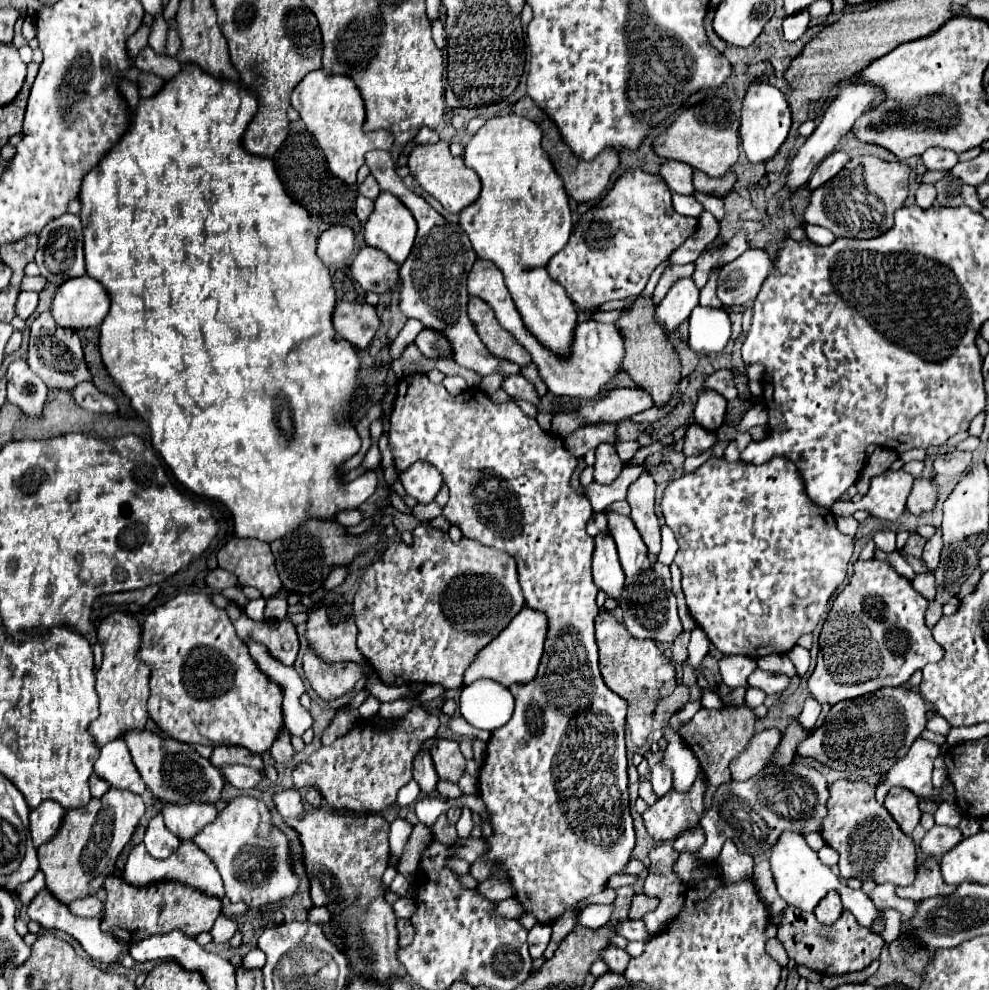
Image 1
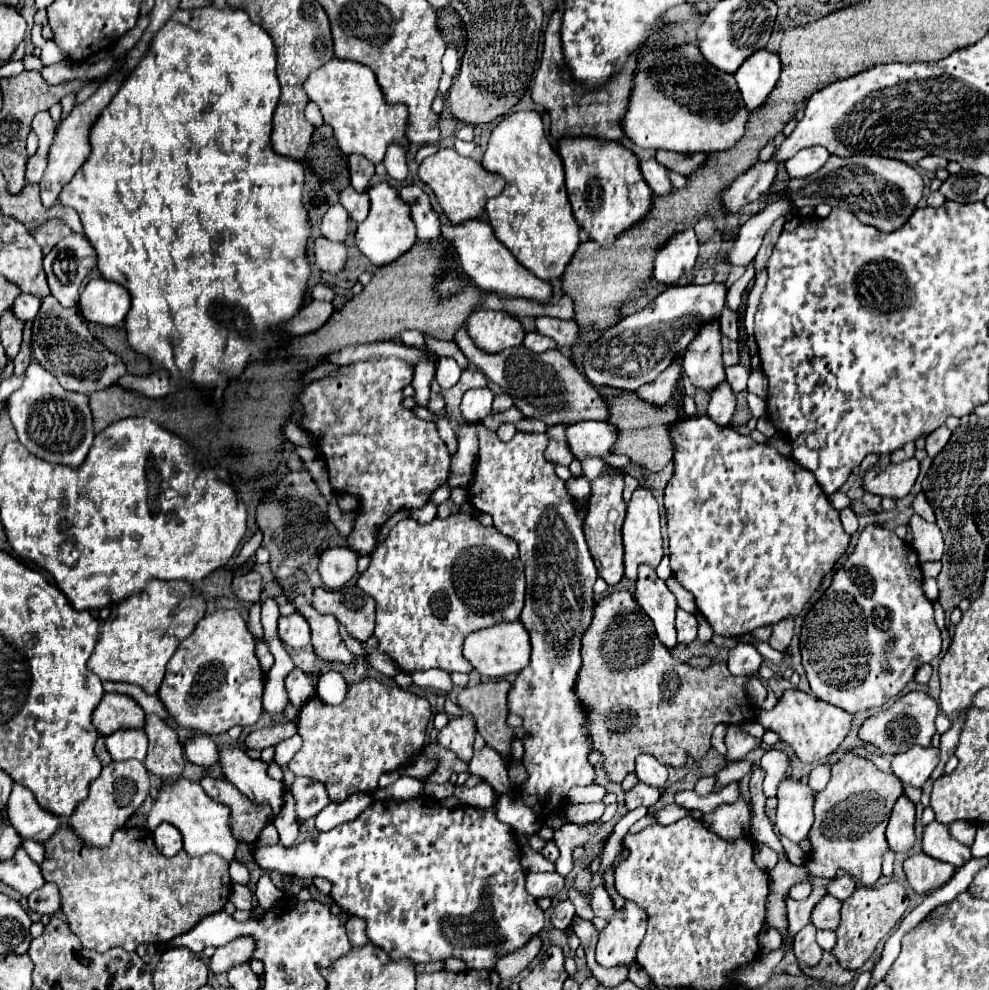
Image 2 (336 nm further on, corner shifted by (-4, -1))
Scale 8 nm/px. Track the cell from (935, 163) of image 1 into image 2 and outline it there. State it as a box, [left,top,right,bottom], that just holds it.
[919,156,947,172]

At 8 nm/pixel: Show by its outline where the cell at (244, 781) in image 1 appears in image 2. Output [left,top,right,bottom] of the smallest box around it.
[185,734,219,768]

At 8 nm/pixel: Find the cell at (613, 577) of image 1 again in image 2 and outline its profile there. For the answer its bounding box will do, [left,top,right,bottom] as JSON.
[583,476,627,586]

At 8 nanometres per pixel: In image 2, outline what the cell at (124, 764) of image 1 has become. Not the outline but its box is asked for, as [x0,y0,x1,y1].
[105,730,147,762]

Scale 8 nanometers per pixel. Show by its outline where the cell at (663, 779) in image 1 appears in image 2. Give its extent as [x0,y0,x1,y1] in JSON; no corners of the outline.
[635,754,667,788]

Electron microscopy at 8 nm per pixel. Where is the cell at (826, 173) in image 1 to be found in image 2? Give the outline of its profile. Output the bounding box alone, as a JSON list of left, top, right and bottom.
[785,146,831,178]

